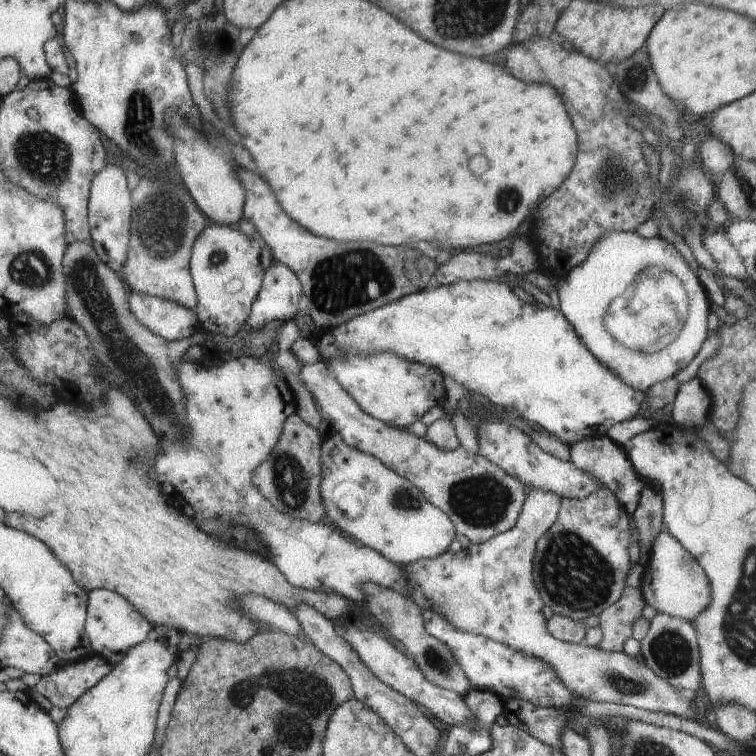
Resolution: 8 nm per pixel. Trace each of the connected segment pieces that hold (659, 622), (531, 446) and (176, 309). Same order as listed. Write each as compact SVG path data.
M662 612L656 614L650 621L650 630L641 642L640 658L658 677L668 680L668 683L674 688L690 689L695 693L702 686L702 670L700 667L699 646L697 644L697 634L695 626L688 620L682 618L673 618Z
M504 421L486 422L478 428L479 454L498 466L508 476L520 480L524 487L540 488L546 492L554 492L564 498L585 498L602 488L602 482L598 478L592 478L592 474L582 472L580 468L572 465L572 462L562 462L550 454L546 454L537 444L515 426Z
M129 291L128 305L132 315L154 336L166 341L178 341L193 336L199 329L198 316L188 306L172 300Z

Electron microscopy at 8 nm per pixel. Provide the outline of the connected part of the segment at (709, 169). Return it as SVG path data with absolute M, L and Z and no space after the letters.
M712 137L700 146L701 166L714 181L730 166L732 166L733 153L730 146L727 146L718 138Z

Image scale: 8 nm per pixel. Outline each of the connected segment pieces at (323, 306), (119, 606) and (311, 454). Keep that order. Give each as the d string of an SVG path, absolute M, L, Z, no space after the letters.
M238 167L236 176L246 190L243 217L254 225L257 235L270 246L275 262L288 266L296 274L304 296L312 304L307 313L316 332L332 330L356 316L430 288L438 268L434 259L406 246L378 246L367 241L346 243L315 236L289 218L264 178L243 167Z
M107 589L92 590L88 594L85 635L91 643L93 653L99 655L113 667L124 658L124 654L144 642L152 630L152 625L130 602L120 594Z
M297 413L288 415L282 426L280 440L276 442L268 460L258 466L252 474L252 484L264 494L264 498L282 514L295 518L308 518L310 522L320 522L326 518L322 502L322 442L319 430L307 424Z

